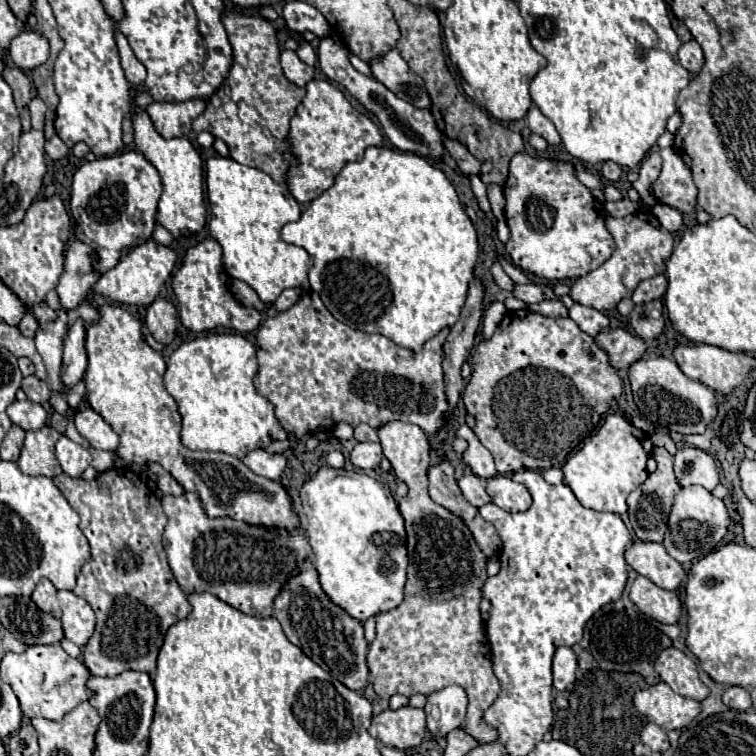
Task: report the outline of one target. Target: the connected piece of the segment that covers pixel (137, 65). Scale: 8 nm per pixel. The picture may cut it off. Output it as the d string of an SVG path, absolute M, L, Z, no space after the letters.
M118 35L116 43L118 43L118 49L120 49L122 69L124 69L126 77L128 77L128 81L134 83L134 85L140 85L146 79L146 67L136 59L136 55L132 53L132 49L130 49L130 45L128 45L124 35Z

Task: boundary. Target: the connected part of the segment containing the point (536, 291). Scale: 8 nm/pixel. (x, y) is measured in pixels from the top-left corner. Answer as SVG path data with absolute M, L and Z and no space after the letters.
M528 283L528 285L514 285L512 289L512 295L518 297L520 301L524 301L526 305L532 305L532 303L538 303L542 301L544 297L552 297L552 289L546 287L546 285L536 285L536 283Z

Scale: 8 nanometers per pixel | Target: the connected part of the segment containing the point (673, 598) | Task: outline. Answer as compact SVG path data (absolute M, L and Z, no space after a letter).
M642 575L636 577L630 589L630 601L644 615L660 623L678 623L680 613L682 613L682 603L676 591L664 591Z

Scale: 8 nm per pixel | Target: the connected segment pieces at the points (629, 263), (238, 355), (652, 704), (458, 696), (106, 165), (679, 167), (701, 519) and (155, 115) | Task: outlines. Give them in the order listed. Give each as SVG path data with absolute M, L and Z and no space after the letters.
M636 211L622 219L608 217L606 229L616 241L616 249L612 257L596 271L590 271L588 275L576 279L576 283L570 287L570 293L568 293L574 299L574 303L594 307L602 313L614 309L620 299L628 299L642 279L664 273L666 261L668 261L668 255L672 255L672 243L674 243L672 235L664 231L658 219L652 213L644 213L644 211Z
M210 333L203 337L197 337L182 343L168 359L168 369L164 375L164 387L168 393L176 399L182 415L182 443L188 449L198 451L222 451L228 455L234 455L238 459L244 459L250 451L264 449L272 441L282 441L288 437L288 431L284 431L282 423L276 419L276 431L274 431L274 407L272 403L262 397L252 379L258 373L258 361L256 361L256 345L252 345L246 337L240 333Z
M664 681L638 691L634 695L634 705L648 721L660 725L664 731L682 729L700 713L698 701L674 693Z
M450 685L438 693L432 693L426 701L426 717L428 717L428 731L434 739L446 737L450 731L462 727L466 717L466 693L458 685Z
M128 151L114 157L100 157L96 161L84 163L72 177L72 191L70 191L70 211L74 211L74 221L86 237L86 243L96 251L96 273L110 271L128 253L128 249L138 247L140 243L148 241L154 225L156 225L156 207L160 199L162 183L156 167L146 161L142 153Z
M670 147L660 149L660 155L664 167L654 187L656 199L682 213L690 213L696 207L696 197L698 197L698 189L692 181L690 167Z
M700 485L684 487L672 505L672 513L668 519L668 531L664 537L666 551L678 561L678 563L692 563L710 551L716 549L716 545L722 541L730 525L730 515L726 511L726 505L722 499L714 497L710 491L706 491Z
M200 99L186 103L152 103L148 105L148 115L154 129L164 139L186 137L192 131L192 121L204 113L206 103Z

